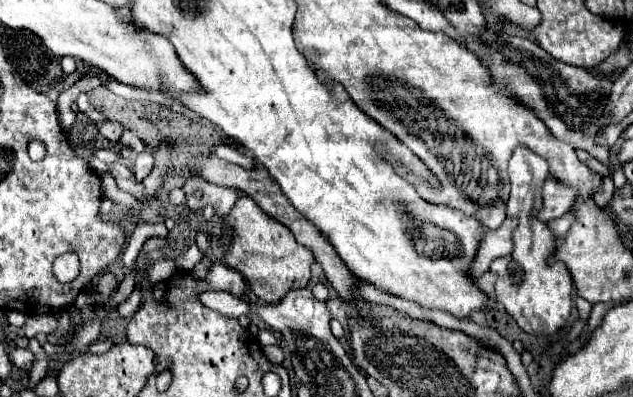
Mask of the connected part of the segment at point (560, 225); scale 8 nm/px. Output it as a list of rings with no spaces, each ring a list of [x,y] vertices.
[[[567,213],[567,215],[563,215],[563,217],[555,219],[555,221],[549,221],[549,229],[557,235],[555,239],[563,239],[563,237],[565,237],[565,233],[571,229],[573,221],[575,221],[573,213]]]

